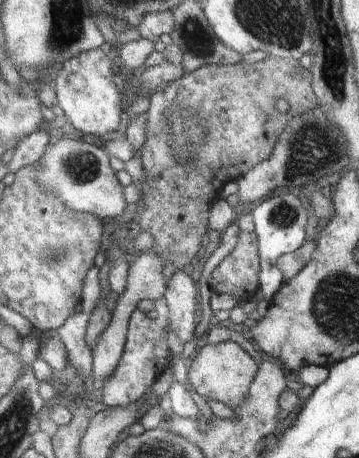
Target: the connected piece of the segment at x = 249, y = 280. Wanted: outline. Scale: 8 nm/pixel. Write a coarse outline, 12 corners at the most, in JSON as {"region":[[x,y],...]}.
{"region":[[258,239],[238,242],[212,272],[210,289],[251,300],[259,289]]}

